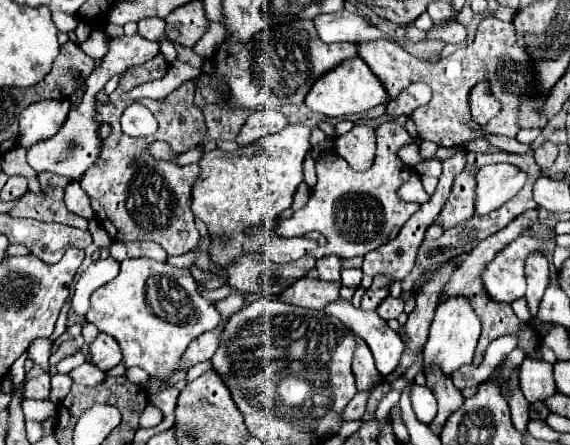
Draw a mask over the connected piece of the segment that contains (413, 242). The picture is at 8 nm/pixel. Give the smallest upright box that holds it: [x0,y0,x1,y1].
[362,148,468,280]

